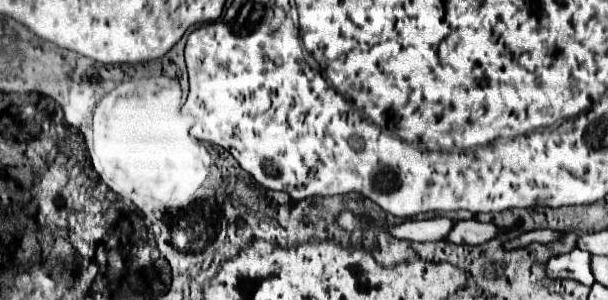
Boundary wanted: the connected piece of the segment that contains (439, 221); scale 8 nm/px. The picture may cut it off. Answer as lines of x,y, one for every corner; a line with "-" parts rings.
431,218
431,220
405,220
395,226
387,226
385,230
399,240
415,240
415,242
431,242
445,240
445,234
451,230
455,222
449,218

